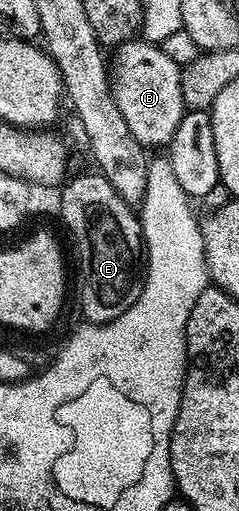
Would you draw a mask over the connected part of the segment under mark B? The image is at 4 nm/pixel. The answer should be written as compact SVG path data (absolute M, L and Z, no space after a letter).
M143 39L128 41L119 46L117 53L116 71L114 67L111 78L112 93L131 134L145 147L168 146L186 112L181 65L174 63L159 44Z

